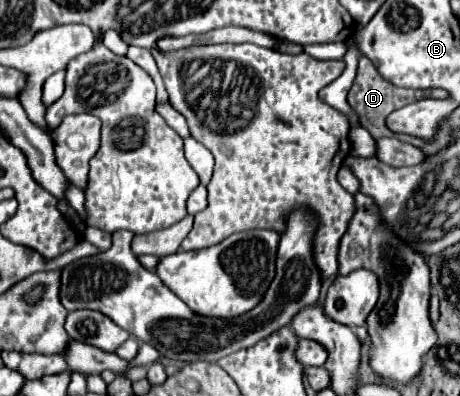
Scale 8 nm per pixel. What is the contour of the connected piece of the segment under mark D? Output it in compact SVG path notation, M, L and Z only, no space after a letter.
M360 55L356 79L354 79L354 83L352 83L352 89L348 91L348 105L356 111L356 115L358 115L358 119L360 119L360 125L362 125L364 129L368 129L374 139L390 137L390 135L392 135L392 131L386 127L386 117L388 117L392 111L396 111L396 109L400 109L400 107L412 103L412 101L418 101L418 99L422 99L422 97L428 97L428 89L426 89L426 91L398 89L398 87L394 87L392 83L388 83L384 77L380 77L380 73L376 71L374 63L372 63L366 55Z

